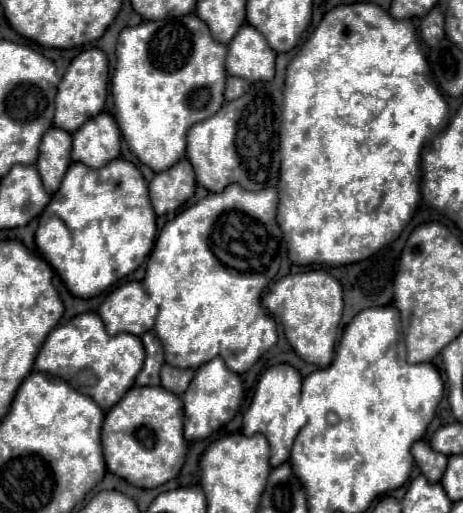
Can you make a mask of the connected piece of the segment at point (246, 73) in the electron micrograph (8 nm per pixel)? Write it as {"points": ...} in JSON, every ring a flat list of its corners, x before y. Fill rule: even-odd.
{"points":[[243,25,229,43,227,73,247,81,271,81,275,77,277,53,251,25]]}

